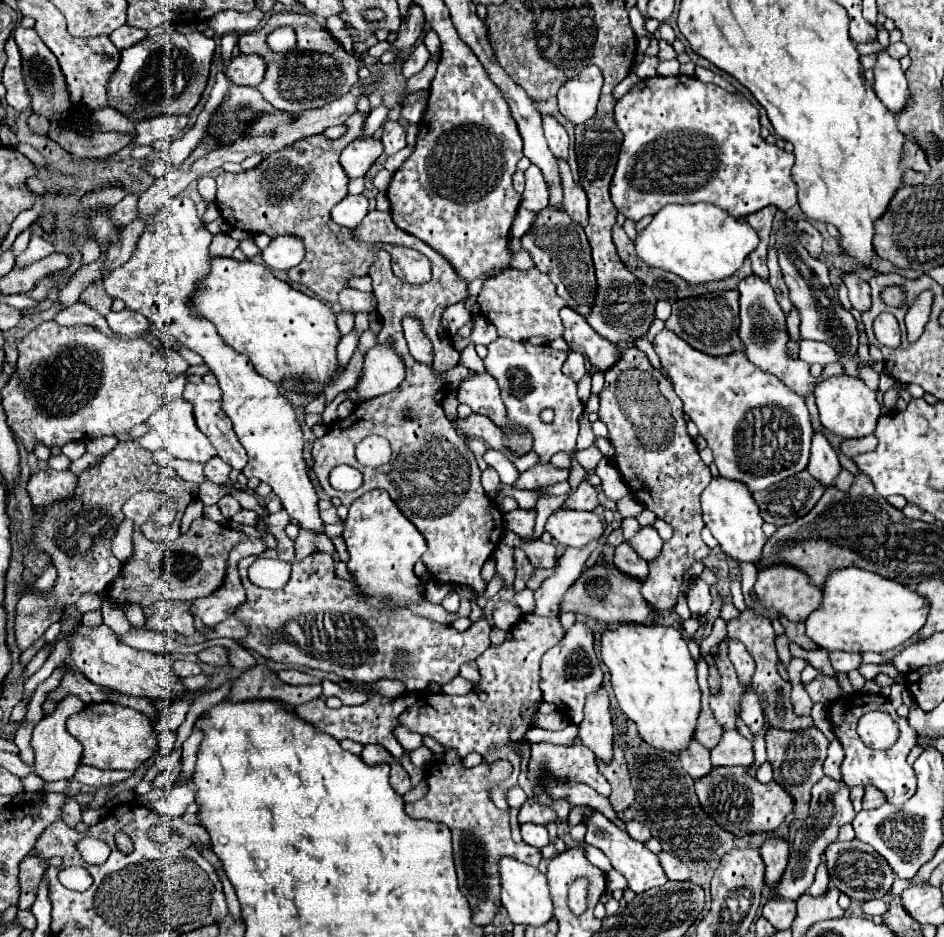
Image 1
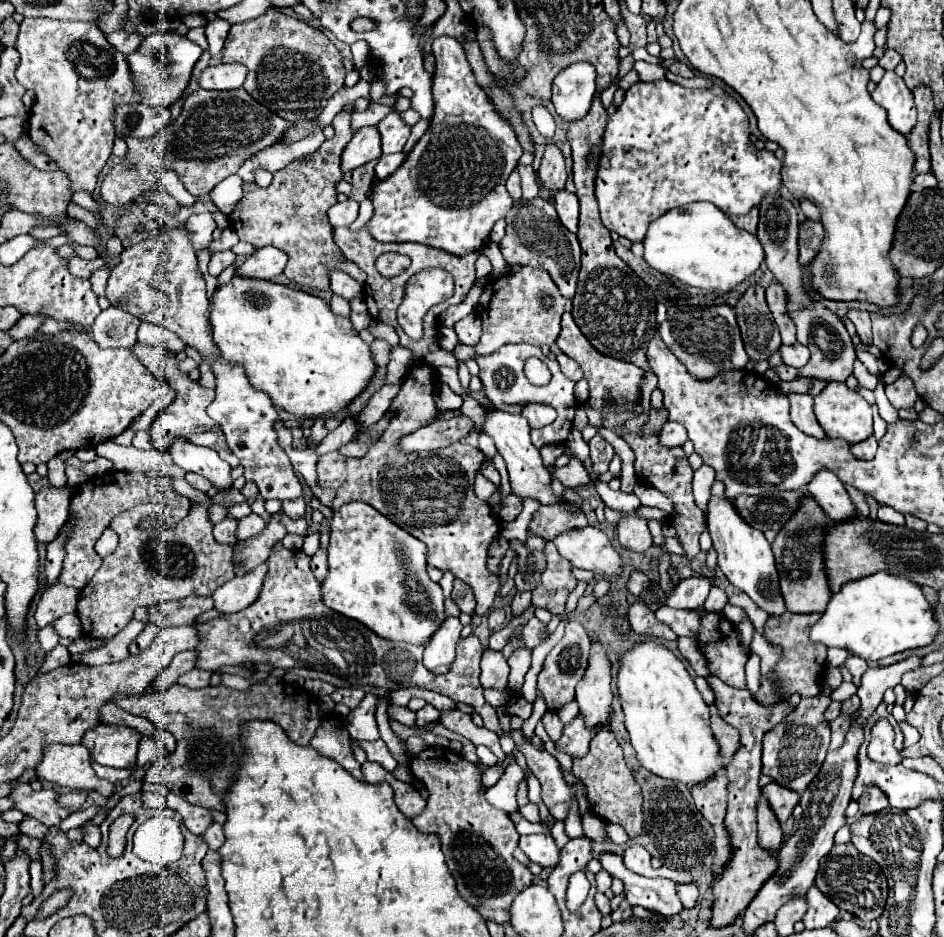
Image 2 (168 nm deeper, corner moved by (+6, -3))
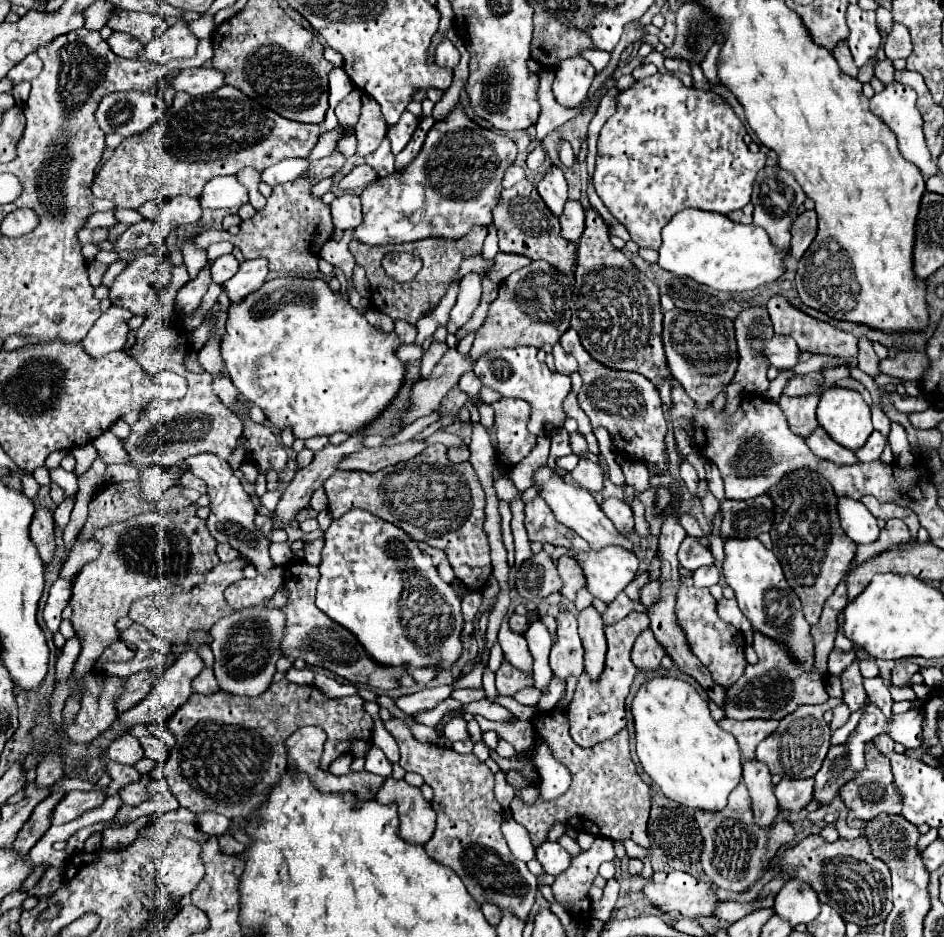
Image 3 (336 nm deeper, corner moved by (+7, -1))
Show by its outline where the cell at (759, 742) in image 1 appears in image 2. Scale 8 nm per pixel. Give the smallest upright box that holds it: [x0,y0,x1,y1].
[746,653,760,695]

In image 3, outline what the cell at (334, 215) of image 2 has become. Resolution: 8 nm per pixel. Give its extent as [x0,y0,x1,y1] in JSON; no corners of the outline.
[331,193,363,229]

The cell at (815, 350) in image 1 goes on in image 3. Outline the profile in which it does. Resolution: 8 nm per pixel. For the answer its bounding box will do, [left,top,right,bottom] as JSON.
[761,335,799,369]

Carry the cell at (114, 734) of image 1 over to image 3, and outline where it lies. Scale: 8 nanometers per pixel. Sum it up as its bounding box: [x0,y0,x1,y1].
[109,733,143,765]

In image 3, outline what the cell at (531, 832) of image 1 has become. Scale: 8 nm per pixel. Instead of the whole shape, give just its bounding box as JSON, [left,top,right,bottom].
[535,841,571,875]

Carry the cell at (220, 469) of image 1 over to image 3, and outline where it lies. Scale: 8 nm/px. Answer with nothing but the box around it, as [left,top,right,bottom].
[181,473,207,493]

